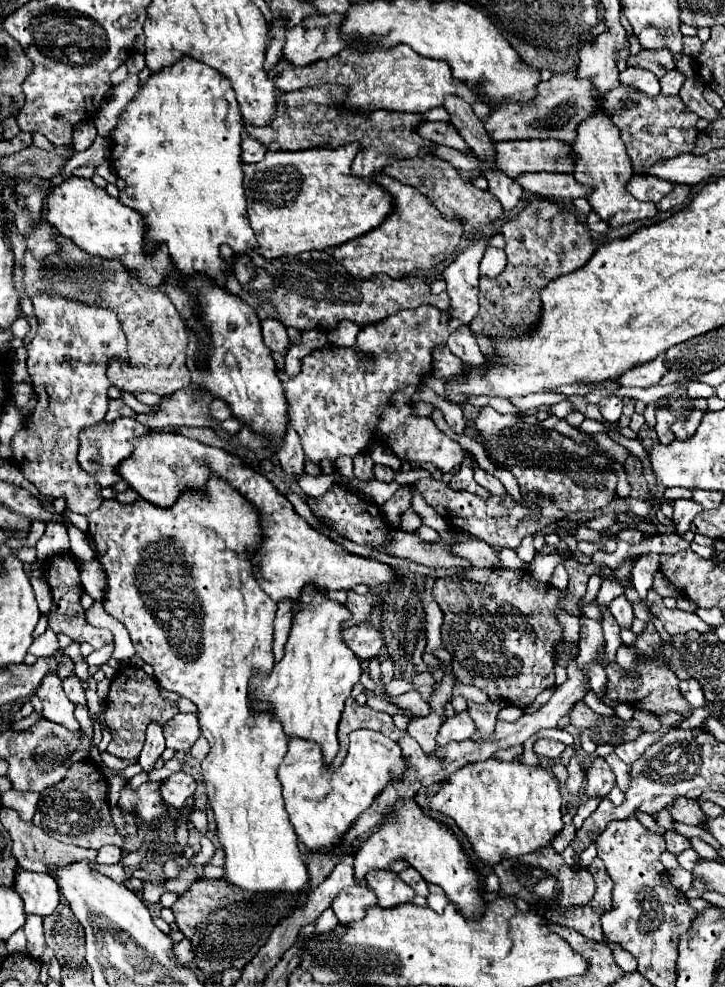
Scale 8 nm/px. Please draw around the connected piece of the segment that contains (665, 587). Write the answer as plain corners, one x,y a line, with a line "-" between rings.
659,571
653,577
653,587
651,589
657,591
661,597
671,597
671,585
669,585
669,581
665,581
663,573
659,573

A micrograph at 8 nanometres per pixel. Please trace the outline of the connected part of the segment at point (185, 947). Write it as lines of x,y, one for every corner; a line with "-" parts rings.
187,937
183,941
179,941
179,943
175,943
173,951
175,951
175,957
177,957
177,961
181,965
191,965
193,963
193,945
191,945
191,941

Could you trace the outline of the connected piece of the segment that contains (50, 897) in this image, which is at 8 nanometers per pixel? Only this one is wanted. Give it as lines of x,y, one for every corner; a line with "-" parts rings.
21,871
15,881
15,891
25,903
27,915
51,915
59,905
59,889
51,875

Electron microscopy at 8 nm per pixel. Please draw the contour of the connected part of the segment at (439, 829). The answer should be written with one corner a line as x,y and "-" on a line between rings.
409,799
397,803
397,809
381,823
379,831
373,833
357,851
355,855
355,885
367,885
365,875
369,871
377,869
390,870
391,861
403,859
411,867
415,867
427,883
439,885
451,903
459,907
459,911
465,917
479,917
483,909
483,899
481,899
481,883
477,871
471,867
467,855
461,849
461,843
453,837
453,831
447,829
445,825
433,821
431,817
423,815
419,805

